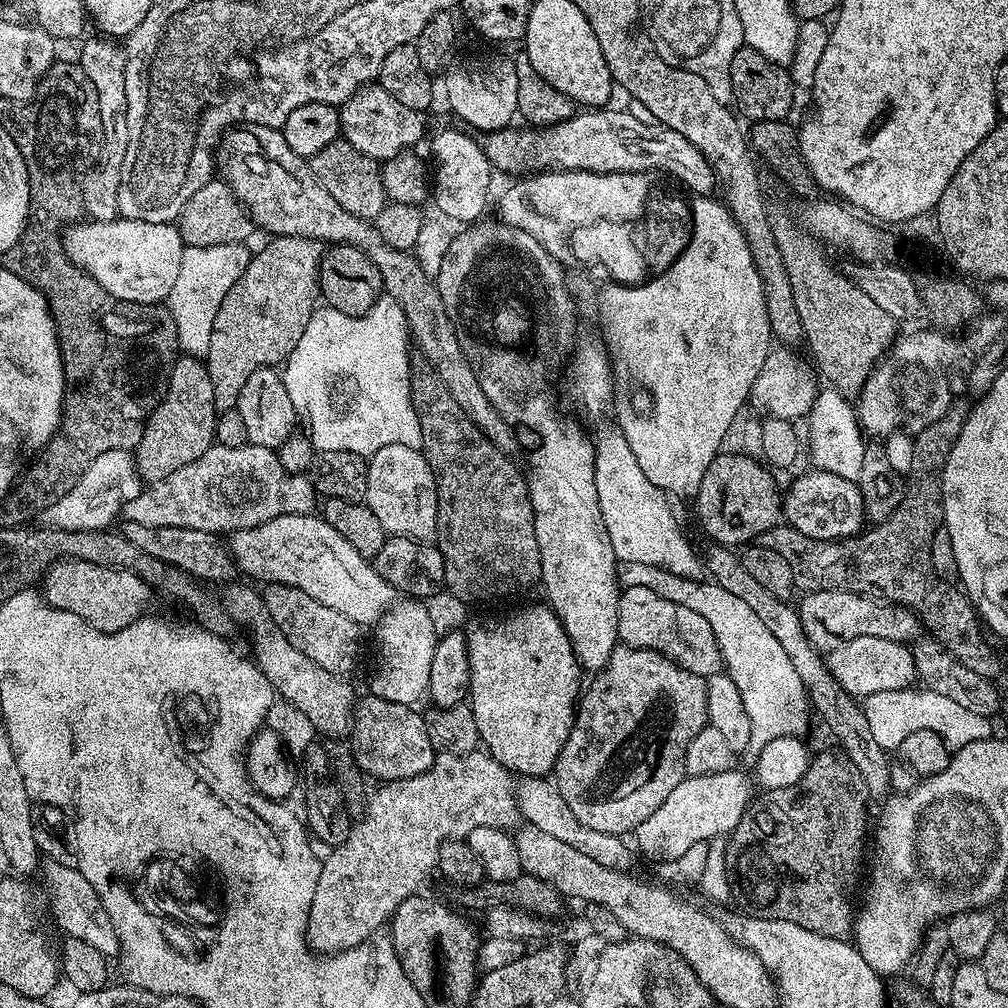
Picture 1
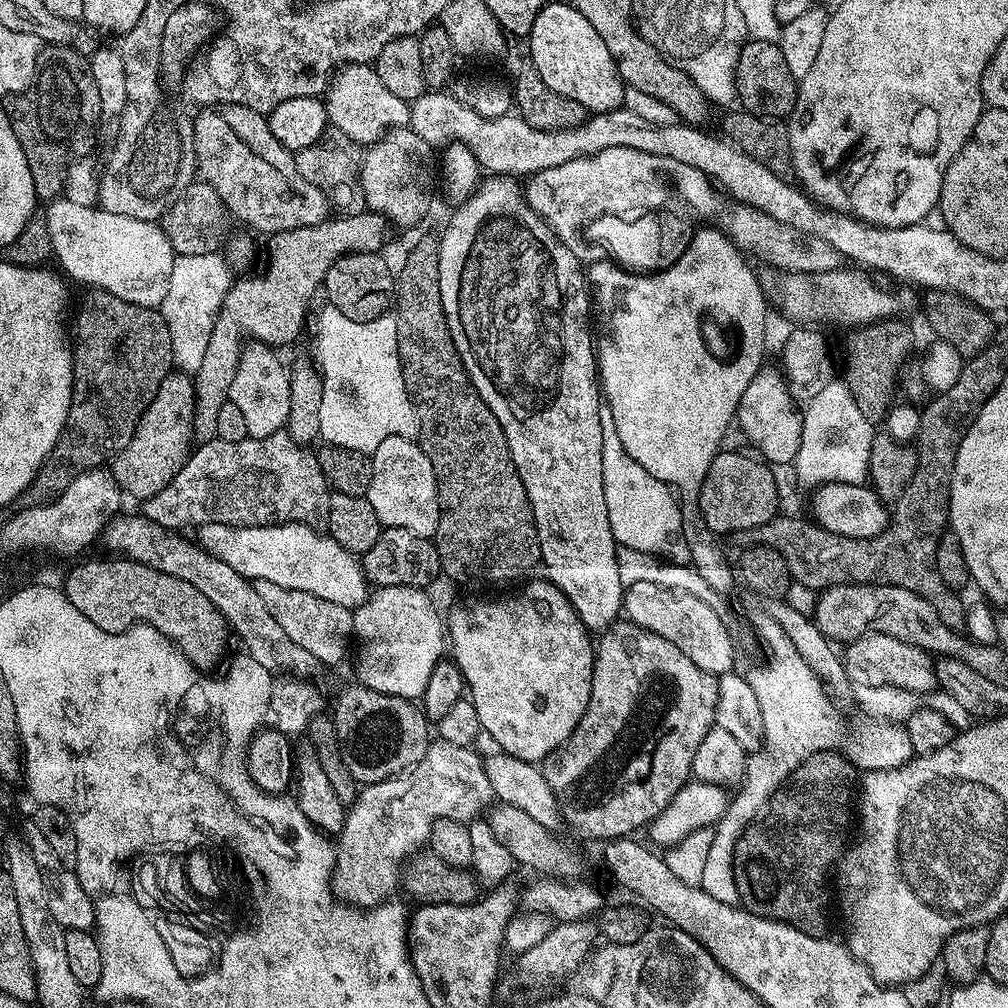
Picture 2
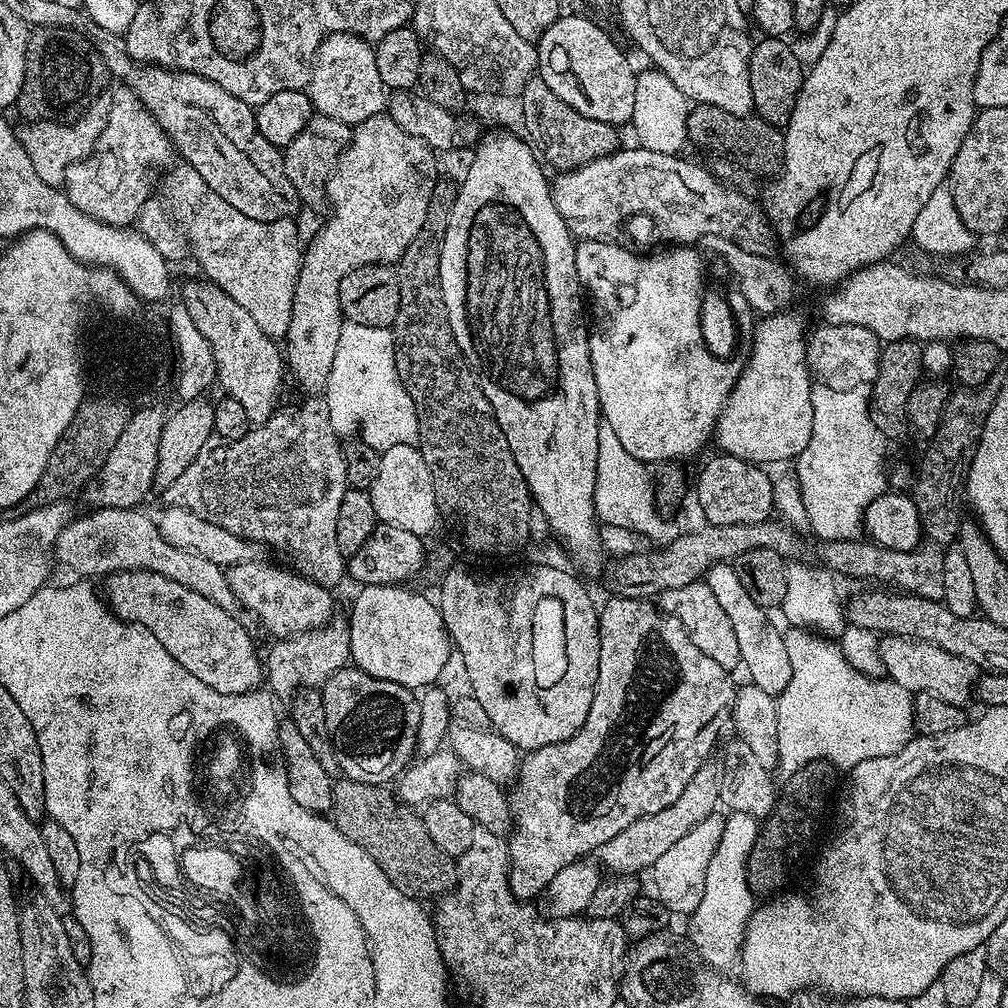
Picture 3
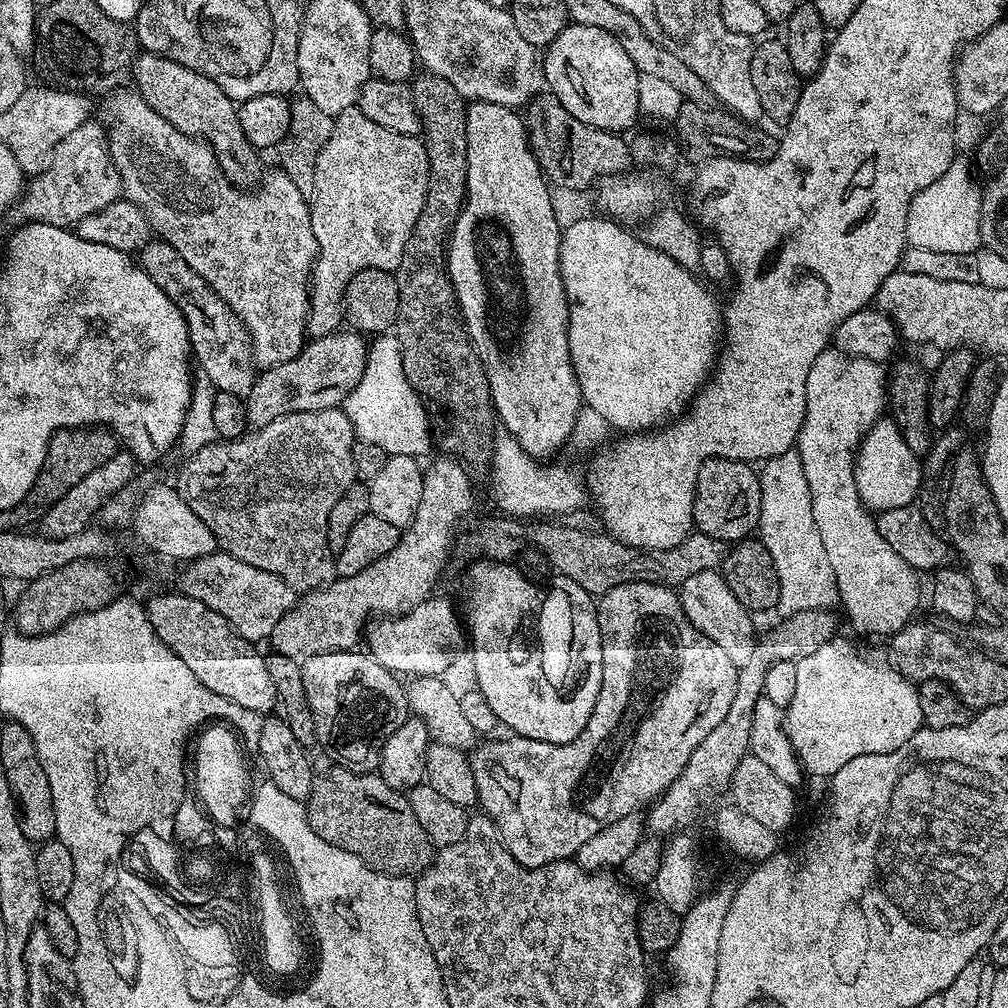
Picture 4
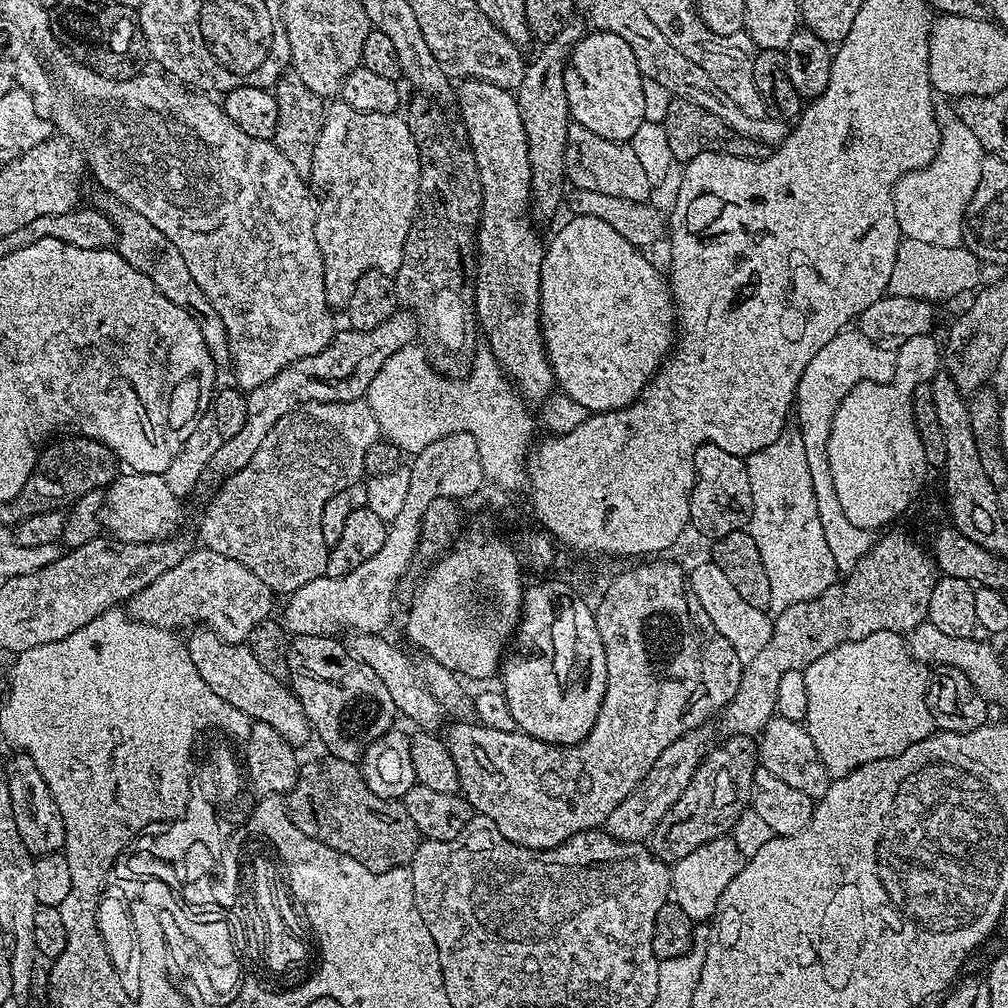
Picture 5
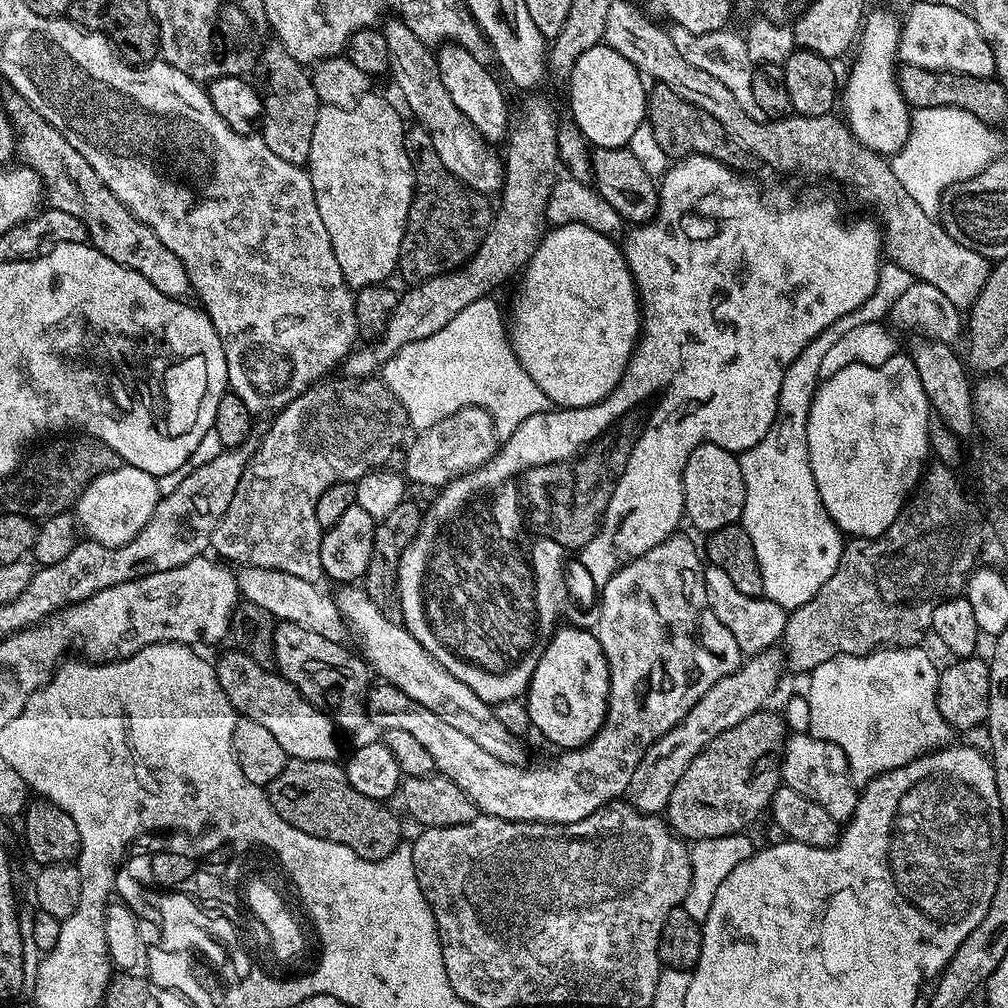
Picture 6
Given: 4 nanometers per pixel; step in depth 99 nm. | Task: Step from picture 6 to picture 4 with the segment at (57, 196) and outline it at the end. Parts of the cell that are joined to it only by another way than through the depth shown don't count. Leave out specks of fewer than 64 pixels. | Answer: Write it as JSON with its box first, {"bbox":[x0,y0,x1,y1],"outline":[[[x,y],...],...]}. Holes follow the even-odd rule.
{"bbox":[138,238,258,398],"outline":[[[154,238],[141,249],[138,252],[138,263],[144,273],[172,299],[174,306],[178,306],[178,310],[186,318],[188,337],[192,343],[192,355],[202,375],[210,378],[217,392],[234,394],[241,398],[247,397],[248,391],[256,381],[258,365],[252,358],[252,339],[246,326],[238,318],[238,314],[234,314],[230,306],[222,302],[220,295],[193,270],[190,262],[186,262],[186,258],[182,258],[182,254],[178,254],[178,250],[174,250],[174,246],[167,244],[163,238]]]}

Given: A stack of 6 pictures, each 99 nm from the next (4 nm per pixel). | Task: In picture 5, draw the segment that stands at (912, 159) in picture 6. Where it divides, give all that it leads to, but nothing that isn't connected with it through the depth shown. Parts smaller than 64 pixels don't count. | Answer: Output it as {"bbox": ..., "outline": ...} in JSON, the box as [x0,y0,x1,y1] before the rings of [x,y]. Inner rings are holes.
{"bbox":[892,122,982,240],"outline":[[[953,122],[949,128],[947,125],[940,133],[940,149],[928,167],[904,173],[892,188],[892,203],[896,205],[901,233],[910,240],[916,236],[916,204],[920,204],[920,192],[971,192],[973,195],[972,172],[980,172],[981,159],[982,149],[974,130],[959,122]]]}

